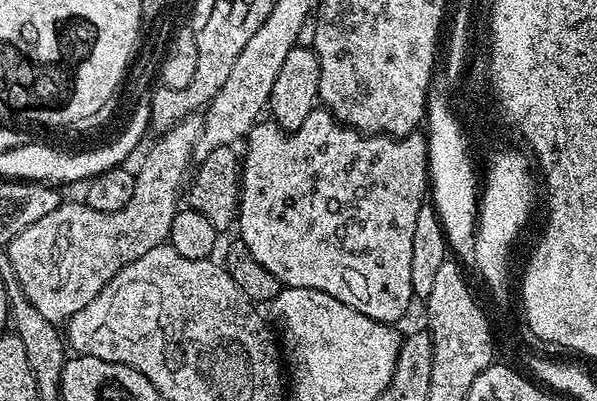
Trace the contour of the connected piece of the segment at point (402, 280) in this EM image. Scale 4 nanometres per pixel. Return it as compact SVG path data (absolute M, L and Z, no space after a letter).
M314 110L307 114L307 122L299 130L287 132L272 122L258 122L253 125L243 141L243 159L241 161L241 197L239 199L239 238L251 250L251 254L281 285L287 288L310 288L323 294L331 294L339 302L359 310L367 318L380 324L396 325L397 320L405 316L409 303L415 300L411 286L411 238L415 234L415 217L419 215L419 206L426 203L427 189L430 187L428 146L426 137L420 131L410 132L408 136L396 138L380 135L362 134L346 125L340 124L328 110Z

